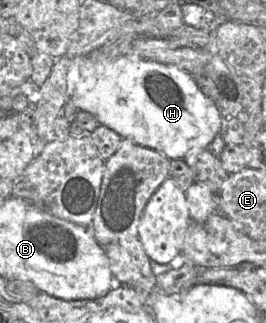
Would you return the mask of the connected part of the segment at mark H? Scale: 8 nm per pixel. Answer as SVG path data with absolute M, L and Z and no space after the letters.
M130 53L113 59L93 59L91 55L72 59L72 71L80 71L80 79L69 100L79 111L92 113L122 138L154 149L171 159L185 159L207 149L220 133L221 115L212 98L199 87L194 76L173 65L143 59Z

